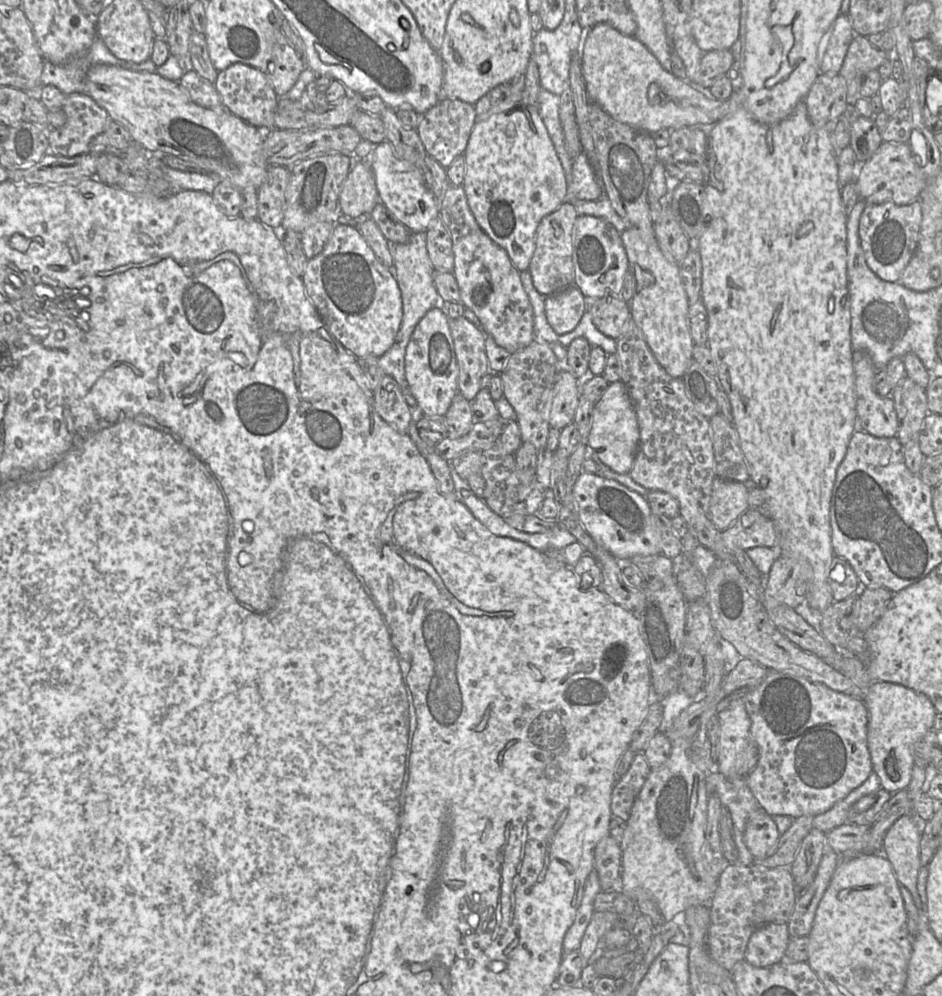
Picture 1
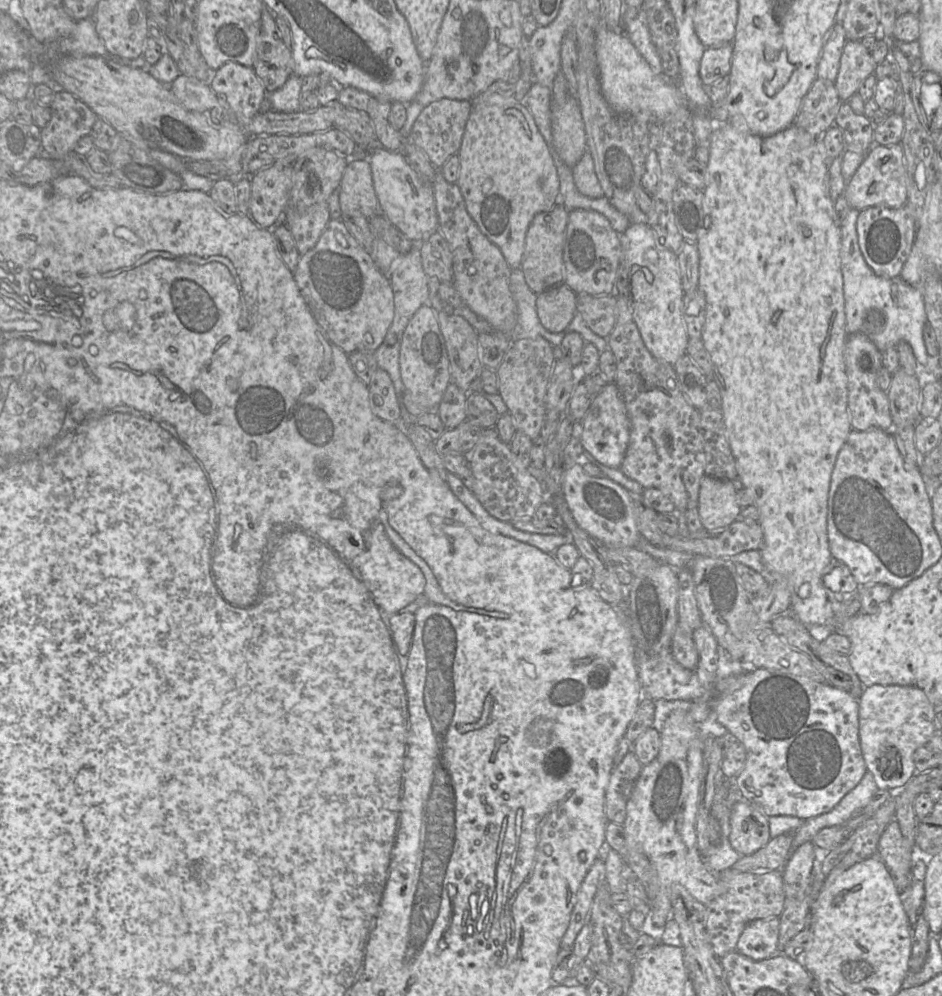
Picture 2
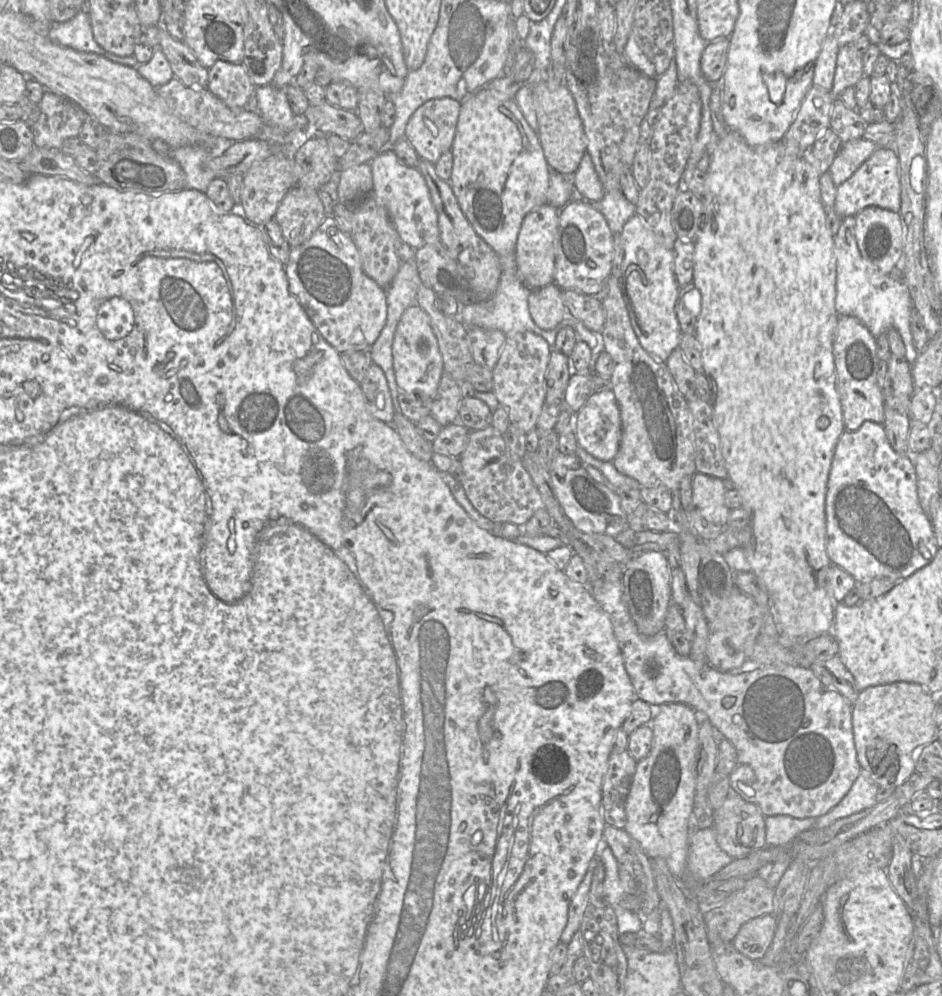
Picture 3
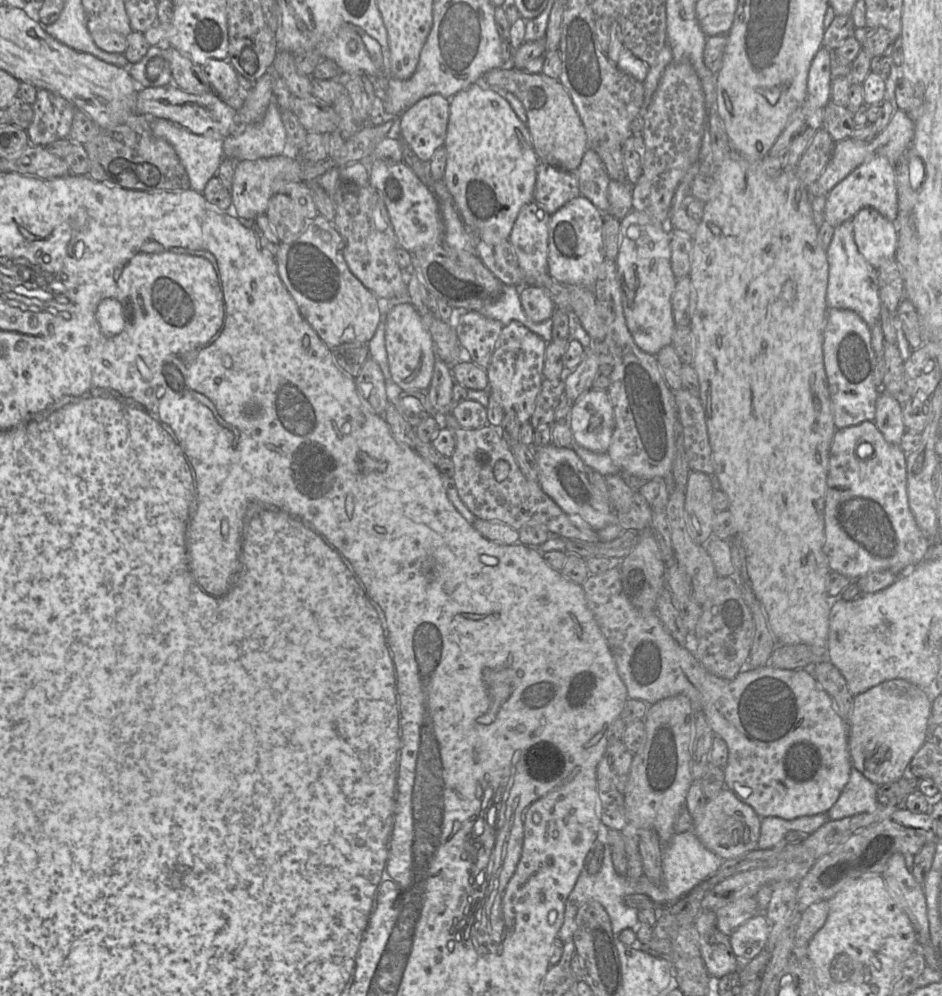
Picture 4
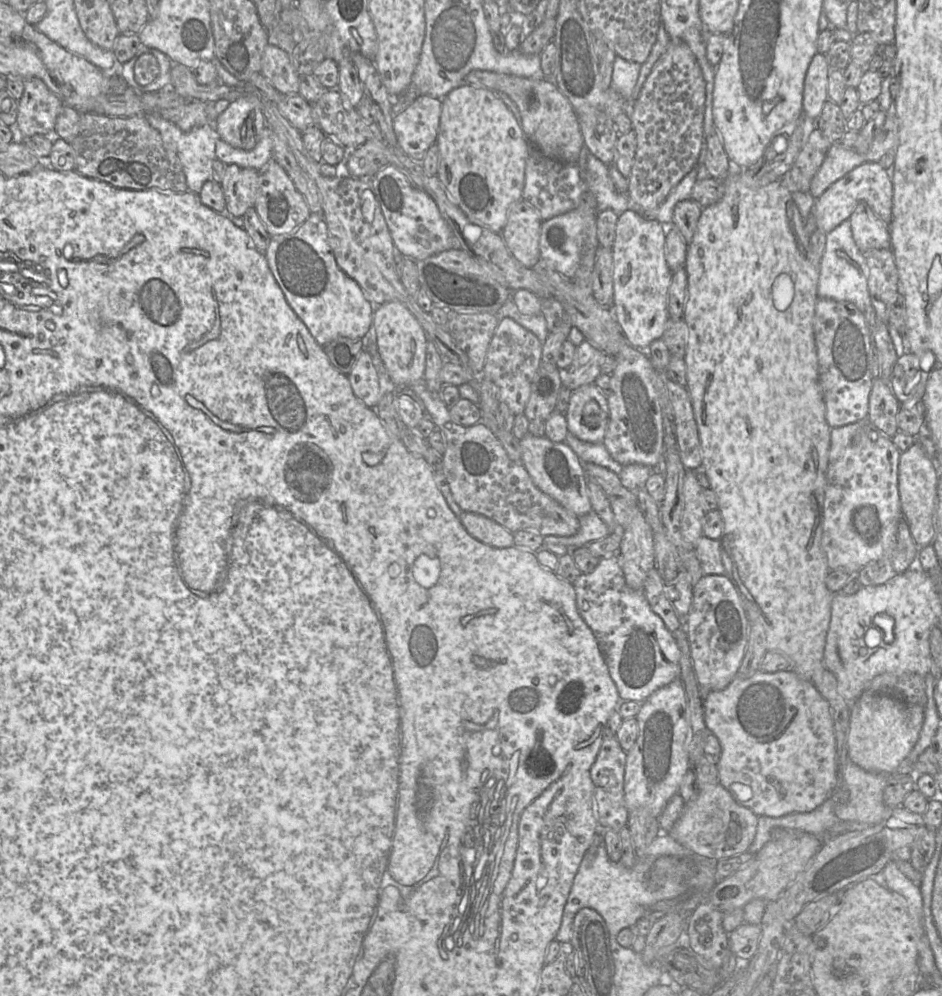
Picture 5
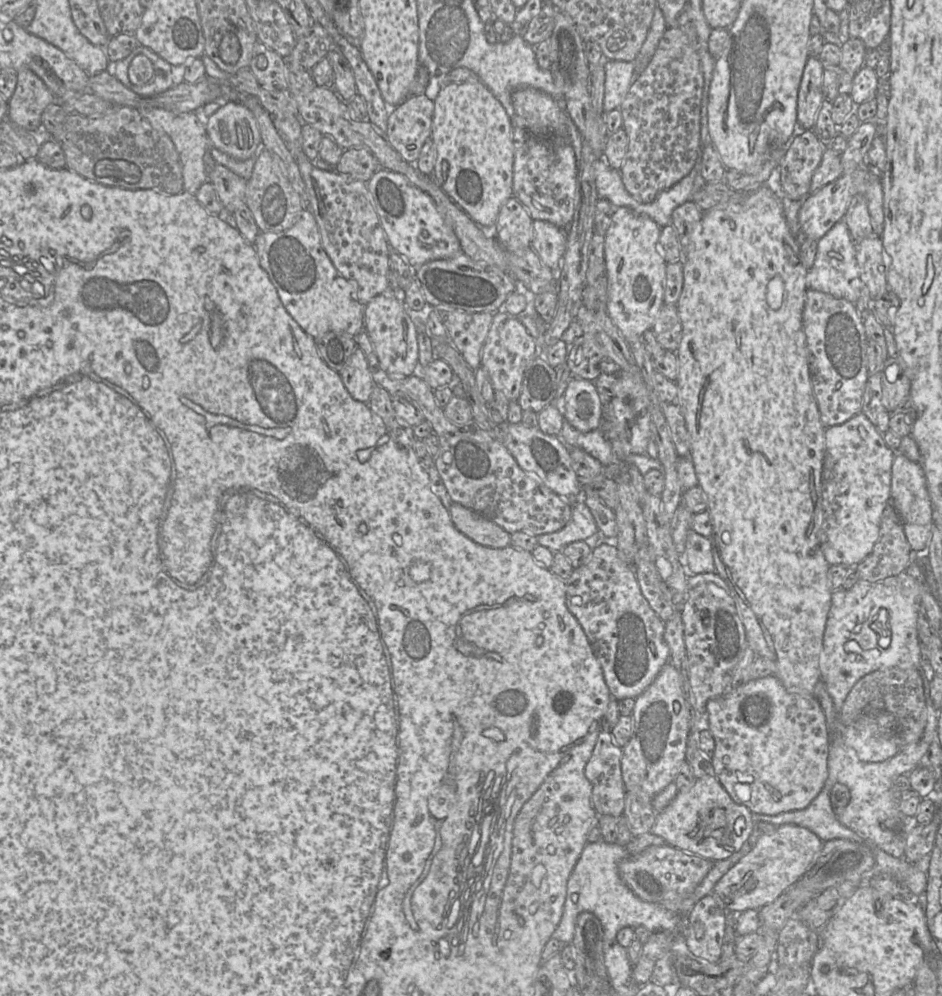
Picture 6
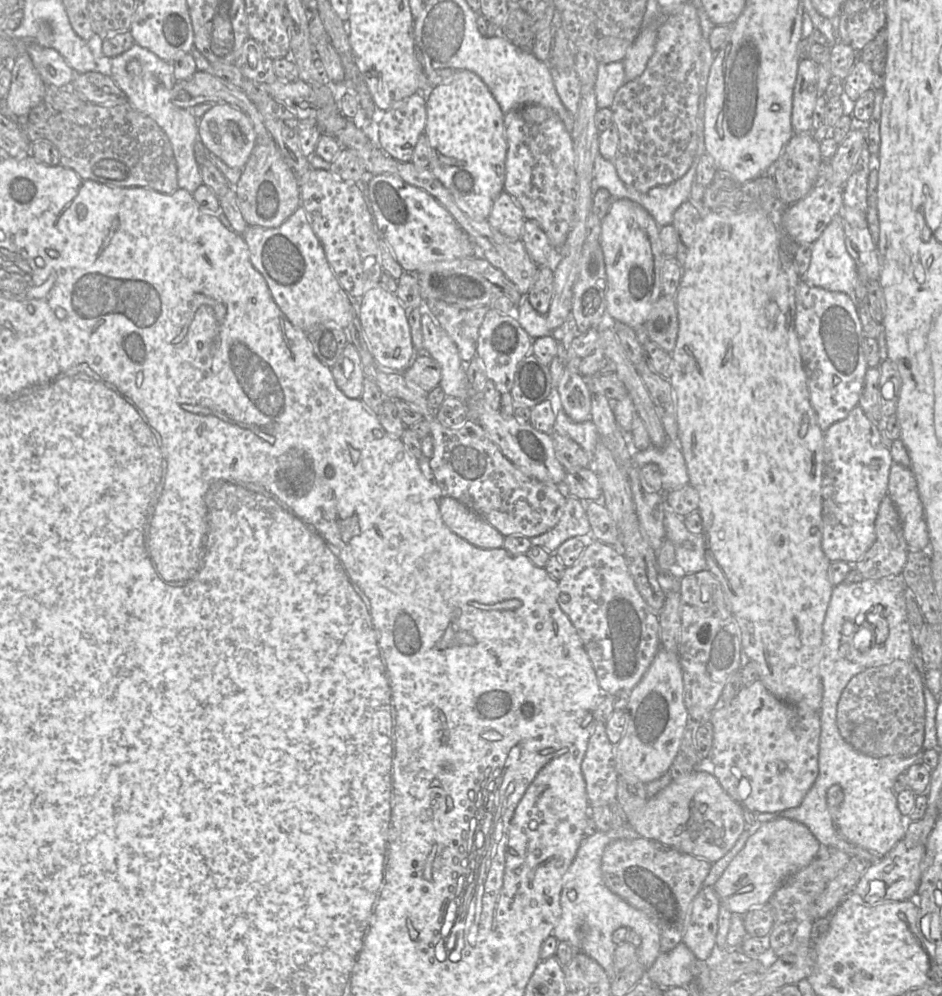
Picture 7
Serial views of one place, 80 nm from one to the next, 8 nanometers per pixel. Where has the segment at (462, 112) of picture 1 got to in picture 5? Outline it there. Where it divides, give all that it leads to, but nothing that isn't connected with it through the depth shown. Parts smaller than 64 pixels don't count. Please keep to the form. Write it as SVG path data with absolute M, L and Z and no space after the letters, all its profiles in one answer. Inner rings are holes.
M420 95L403 112L393 118L393 129L402 151L422 162L427 150L436 143L442 99Z

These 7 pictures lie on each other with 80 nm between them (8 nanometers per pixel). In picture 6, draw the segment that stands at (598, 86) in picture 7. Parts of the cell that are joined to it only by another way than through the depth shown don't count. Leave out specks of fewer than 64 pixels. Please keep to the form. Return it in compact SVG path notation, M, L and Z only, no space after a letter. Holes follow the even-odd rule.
M608 60L605 63L604 112L619 109L632 85L633 61Z

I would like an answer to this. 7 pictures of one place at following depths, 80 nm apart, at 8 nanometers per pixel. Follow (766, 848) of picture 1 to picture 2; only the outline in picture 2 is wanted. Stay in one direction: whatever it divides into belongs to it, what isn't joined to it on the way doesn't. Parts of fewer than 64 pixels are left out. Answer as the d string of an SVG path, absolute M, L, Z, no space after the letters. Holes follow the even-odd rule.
M743 799L730 808L729 842L740 855L750 855L771 840L768 816L753 803Z

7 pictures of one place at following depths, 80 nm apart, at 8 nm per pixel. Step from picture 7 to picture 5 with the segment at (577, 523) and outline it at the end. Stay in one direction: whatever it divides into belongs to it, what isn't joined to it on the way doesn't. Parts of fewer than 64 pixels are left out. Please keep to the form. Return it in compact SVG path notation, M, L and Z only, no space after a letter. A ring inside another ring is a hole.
M591 511L579 516L579 530L572 536L545 536L545 545L564 545L569 549L584 546L590 542L601 540L610 535L611 530L604 521Z

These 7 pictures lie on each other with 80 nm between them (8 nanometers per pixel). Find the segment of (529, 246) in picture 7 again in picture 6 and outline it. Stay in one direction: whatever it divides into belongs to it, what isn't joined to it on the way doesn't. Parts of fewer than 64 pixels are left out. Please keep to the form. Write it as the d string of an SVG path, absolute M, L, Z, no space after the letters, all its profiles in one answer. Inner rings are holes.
M544 220L533 221L532 249L541 261L560 275L566 250L567 230Z

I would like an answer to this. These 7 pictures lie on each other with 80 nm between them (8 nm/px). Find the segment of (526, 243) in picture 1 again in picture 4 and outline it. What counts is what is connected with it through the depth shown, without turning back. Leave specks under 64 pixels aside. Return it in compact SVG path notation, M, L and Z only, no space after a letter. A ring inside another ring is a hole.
M478 81L459 91L449 101L449 120L444 143L447 152L444 183L464 224L476 228L483 241L498 244L509 240L520 210L533 201L536 168L540 160L535 153L530 132L510 103L484 81Z

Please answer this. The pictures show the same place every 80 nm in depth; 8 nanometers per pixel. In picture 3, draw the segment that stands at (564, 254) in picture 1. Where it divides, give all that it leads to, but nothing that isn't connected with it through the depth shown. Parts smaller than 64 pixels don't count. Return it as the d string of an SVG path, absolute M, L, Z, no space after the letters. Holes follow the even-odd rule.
M549 204L530 211L524 218L516 243L518 276L530 290L537 290L555 282L555 238L559 211Z

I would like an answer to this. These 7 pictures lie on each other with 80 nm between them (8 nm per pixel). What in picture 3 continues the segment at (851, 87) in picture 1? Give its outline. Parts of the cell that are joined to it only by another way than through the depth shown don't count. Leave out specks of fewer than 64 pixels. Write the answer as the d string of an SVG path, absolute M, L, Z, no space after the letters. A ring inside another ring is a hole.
M851 44L839 48L831 95L839 99L847 87L854 87L863 77L862 55Z

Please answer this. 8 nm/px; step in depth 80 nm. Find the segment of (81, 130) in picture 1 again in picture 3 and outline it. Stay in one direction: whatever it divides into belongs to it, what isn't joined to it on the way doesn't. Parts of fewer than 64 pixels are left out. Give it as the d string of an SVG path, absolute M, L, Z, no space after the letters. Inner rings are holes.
M45 91L38 103L40 117L32 127L34 146L60 149L63 142L76 137L87 113L68 98Z

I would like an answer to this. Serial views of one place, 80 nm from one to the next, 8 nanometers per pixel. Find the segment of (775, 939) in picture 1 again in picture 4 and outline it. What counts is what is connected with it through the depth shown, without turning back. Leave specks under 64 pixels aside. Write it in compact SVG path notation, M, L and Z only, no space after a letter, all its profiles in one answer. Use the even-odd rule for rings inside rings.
M759 913L740 925L729 941L734 955L742 963L756 958L766 949L769 926L764 913Z

